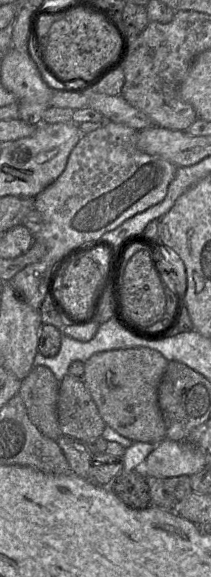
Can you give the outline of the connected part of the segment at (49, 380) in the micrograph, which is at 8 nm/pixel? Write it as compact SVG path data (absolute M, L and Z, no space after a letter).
M39 365L21 380L18 391L31 422L44 436L55 441L62 435L57 417L59 385L53 372Z

